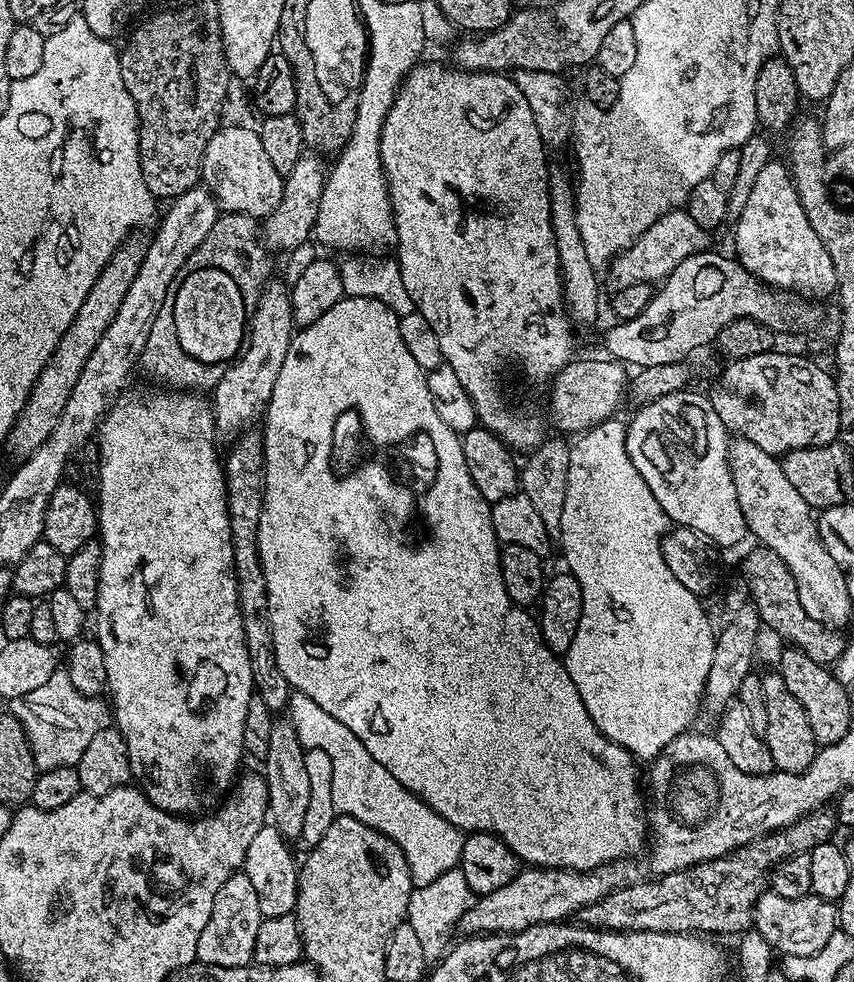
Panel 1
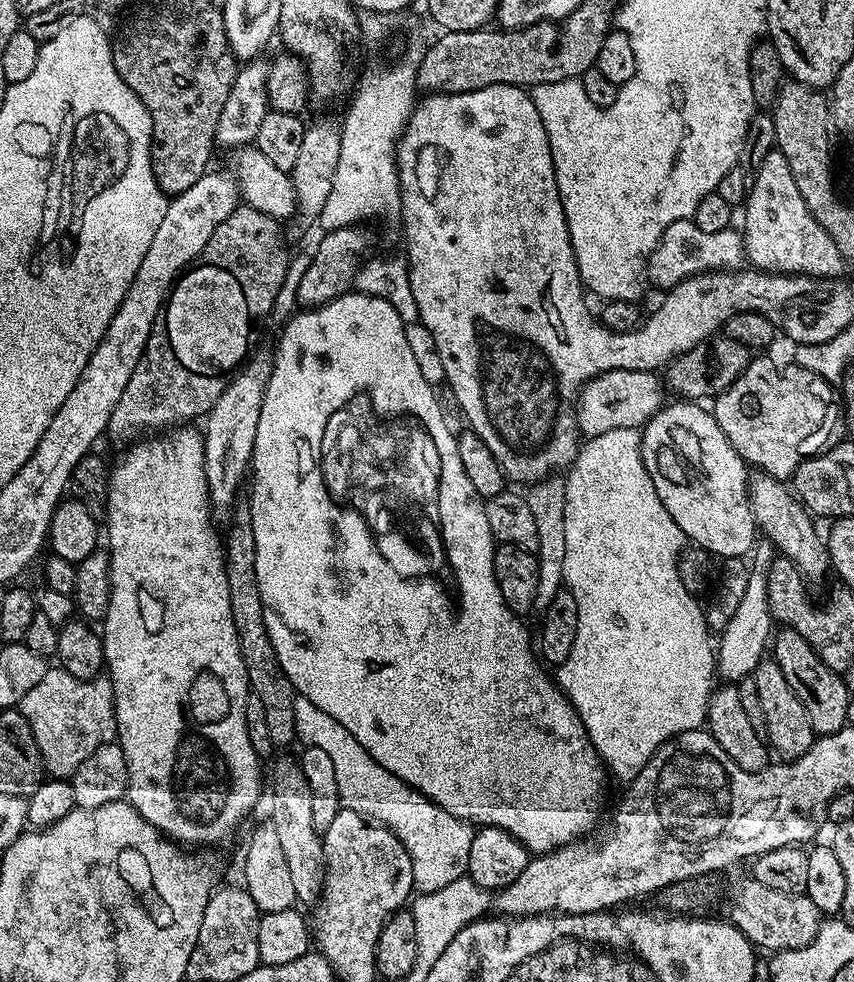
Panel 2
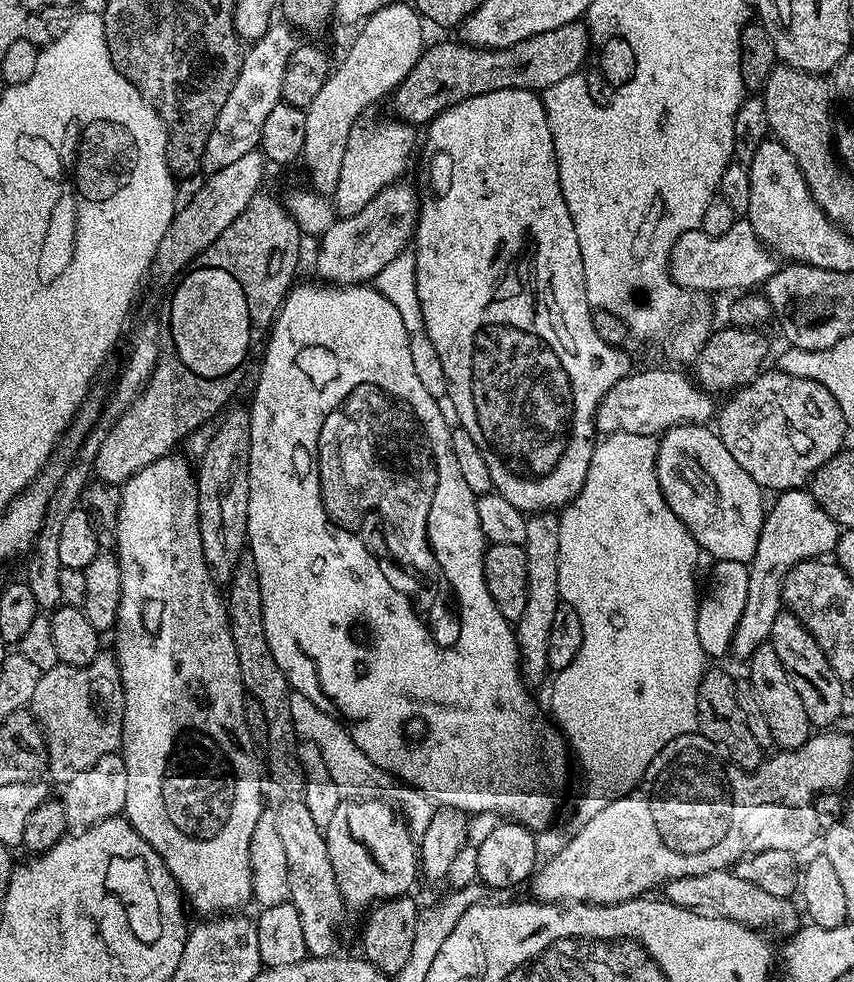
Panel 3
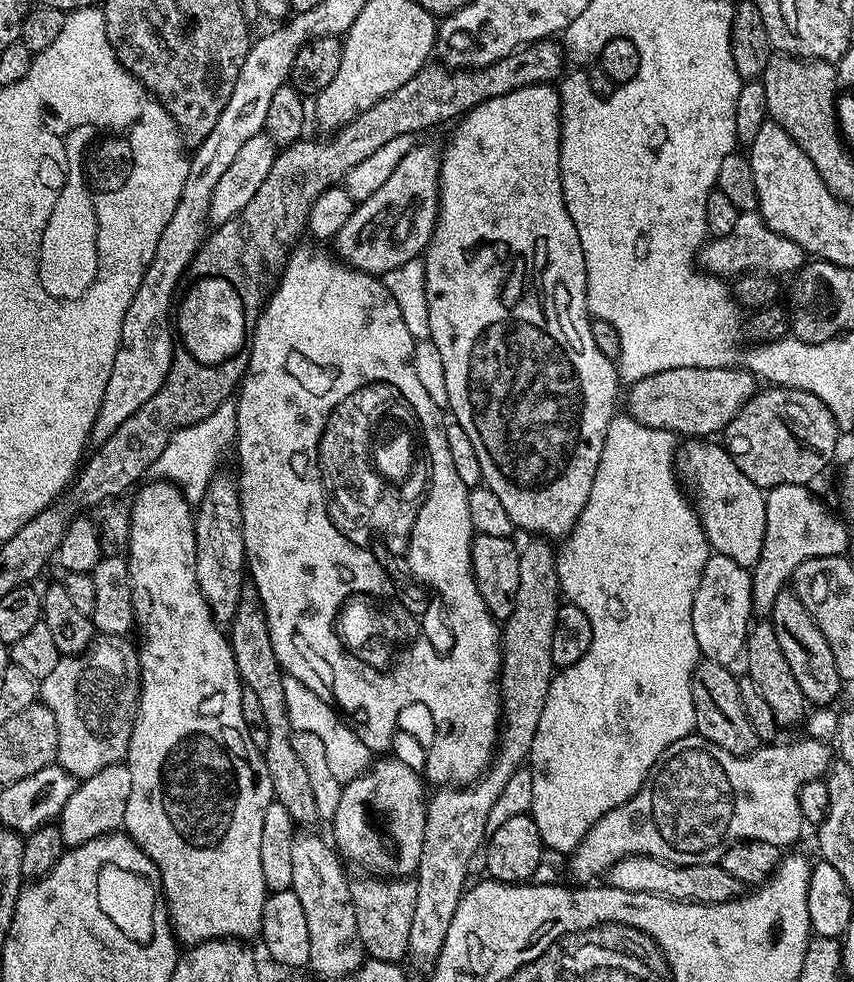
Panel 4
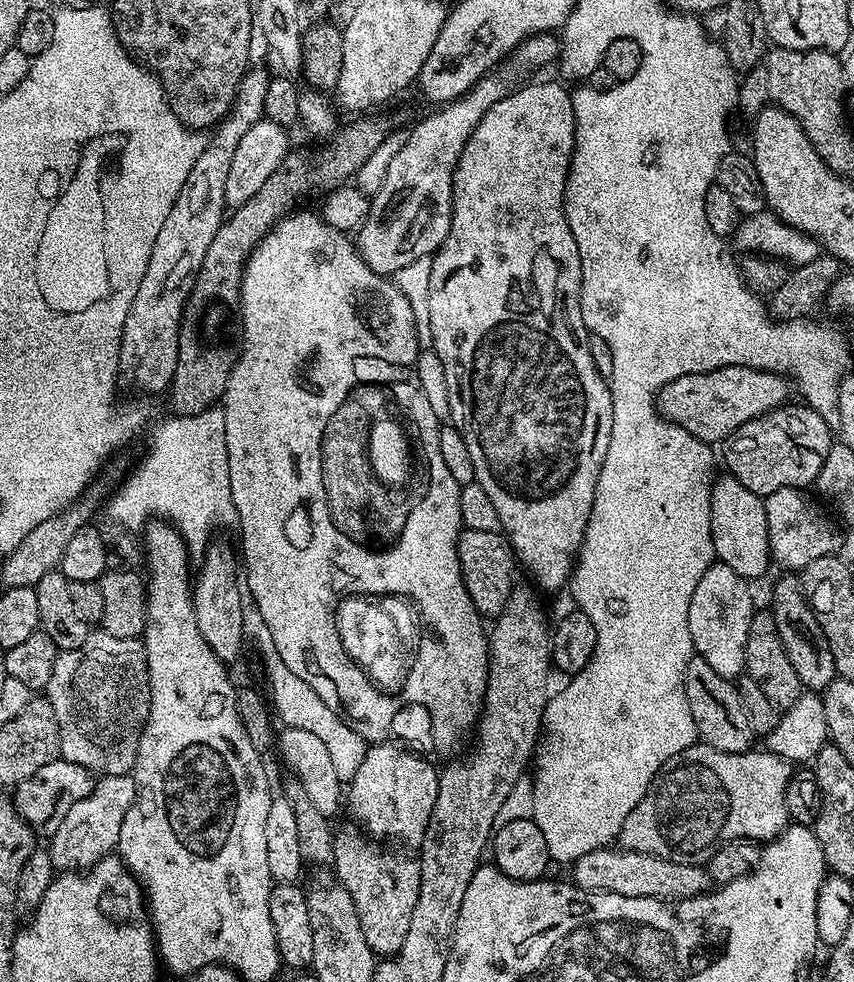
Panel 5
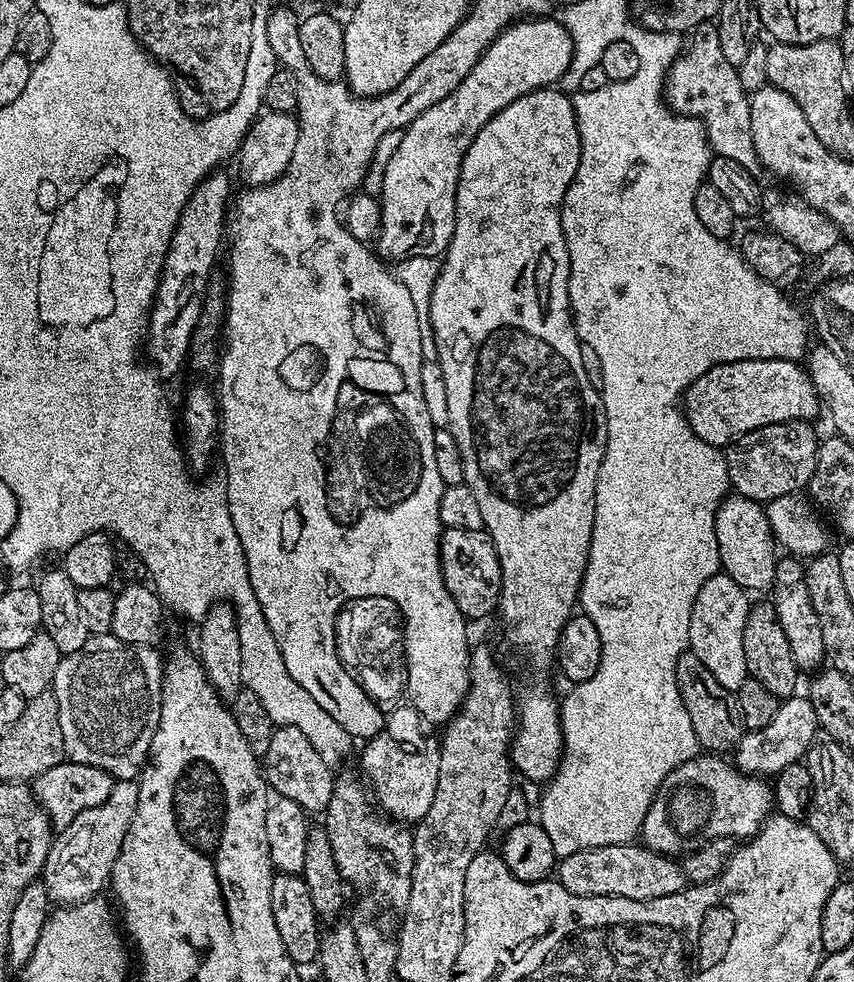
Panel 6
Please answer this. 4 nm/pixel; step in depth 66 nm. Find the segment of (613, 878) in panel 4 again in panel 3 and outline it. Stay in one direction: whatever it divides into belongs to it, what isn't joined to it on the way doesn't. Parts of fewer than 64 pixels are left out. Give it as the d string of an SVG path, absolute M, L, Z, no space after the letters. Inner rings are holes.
M723 868L722 870L710 870L710 874L694 874L686 878L674 878L669 880L662 888L663 899L670 901L672 904L677 904L683 908L690 908L694 912L702 912L706 916L714 918L726 918L733 920L739 924L744 924L747 928L757 930L765 930L764 928L773 928L776 932L787 932L792 934L796 932L798 923L796 923L796 912L798 916L798 908L792 905L791 899L775 897L773 894L768 894L759 886L754 886L751 882L746 882L743 878L738 878L732 870Z

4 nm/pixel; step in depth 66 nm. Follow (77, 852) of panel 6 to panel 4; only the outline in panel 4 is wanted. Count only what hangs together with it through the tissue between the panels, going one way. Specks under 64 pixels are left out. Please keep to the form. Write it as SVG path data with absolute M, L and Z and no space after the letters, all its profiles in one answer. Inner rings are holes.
M127 763L106 766L106 770L98 770L98 774L79 781L74 794L70 794L70 802L66 802L58 817L58 827L65 845L77 848L79 844L117 831L124 823L129 798L130 770Z

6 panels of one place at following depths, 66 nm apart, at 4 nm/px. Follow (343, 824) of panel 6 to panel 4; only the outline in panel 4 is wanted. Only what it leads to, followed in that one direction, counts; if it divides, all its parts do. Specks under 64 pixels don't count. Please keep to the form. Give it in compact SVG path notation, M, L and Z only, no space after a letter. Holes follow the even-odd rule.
M360 874L350 883L354 902L354 919L357 923L357 938L371 959L395 964L409 955L410 928L418 902L418 886L412 878L381 878Z

